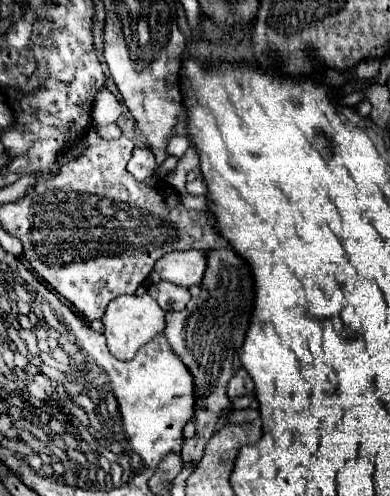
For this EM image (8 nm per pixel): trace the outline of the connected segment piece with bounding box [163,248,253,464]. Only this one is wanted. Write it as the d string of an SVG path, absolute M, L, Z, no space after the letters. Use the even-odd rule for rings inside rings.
M215 248L207 252L207 270L203 274L199 298L191 298L187 310L167 312L167 326L163 330L173 352L185 362L195 380L195 436L183 442L183 464L199 462L207 440L215 432L215 424L225 408L229 408L229 398L225 392L227 382L233 378L237 368L237 348L245 340L249 326L249 314L253 306L253 278L247 262L243 262L231 248Z

